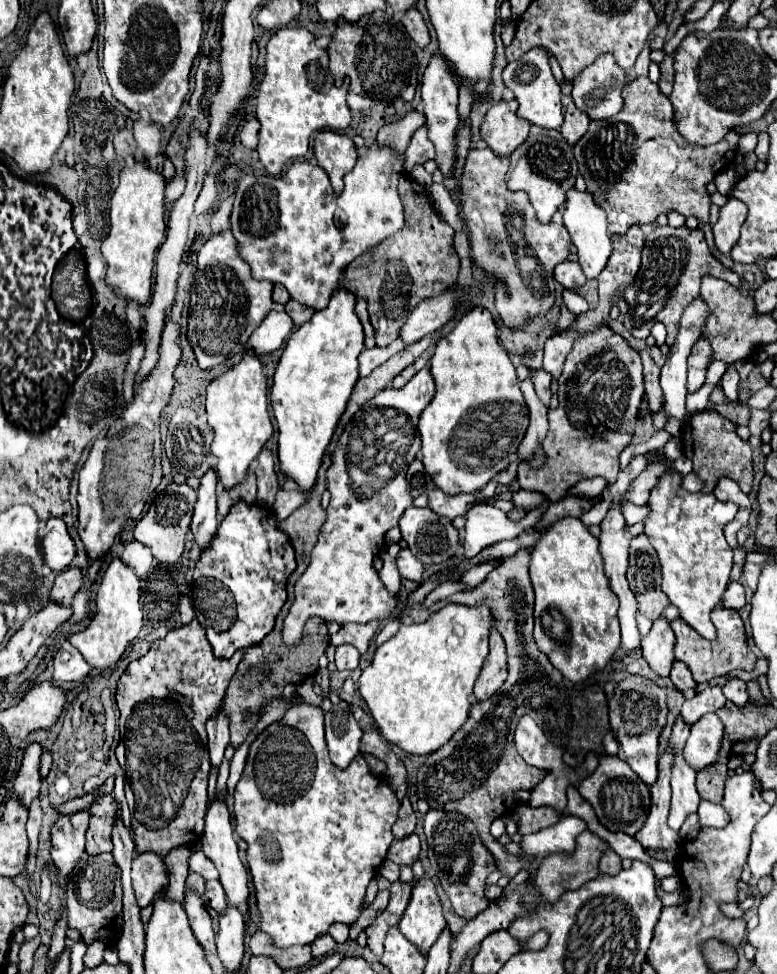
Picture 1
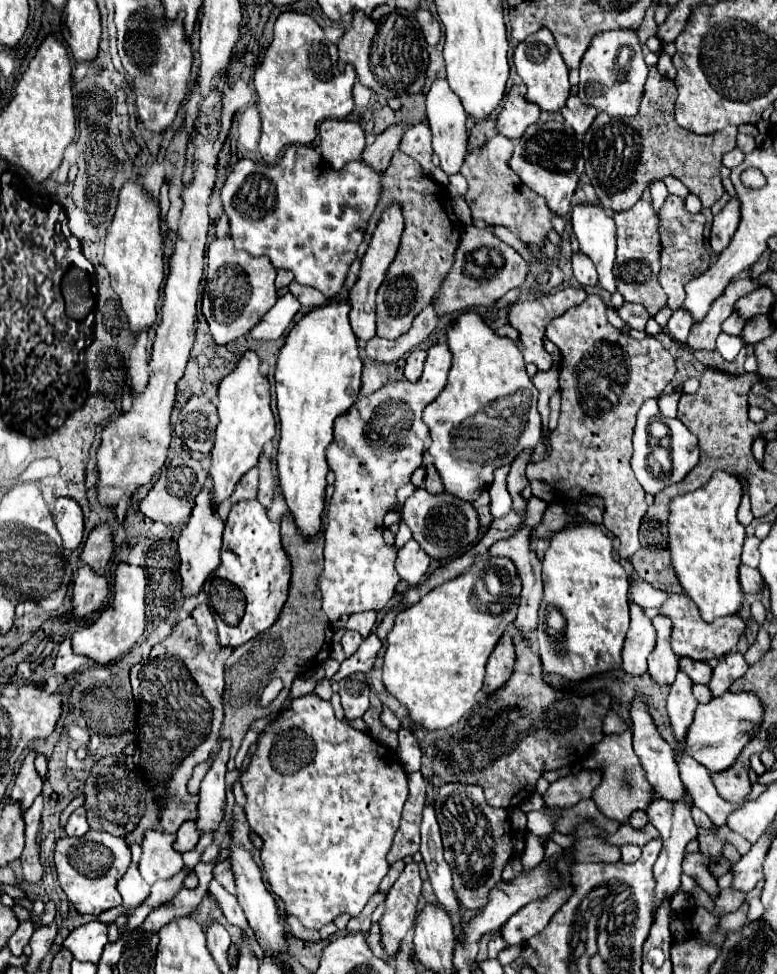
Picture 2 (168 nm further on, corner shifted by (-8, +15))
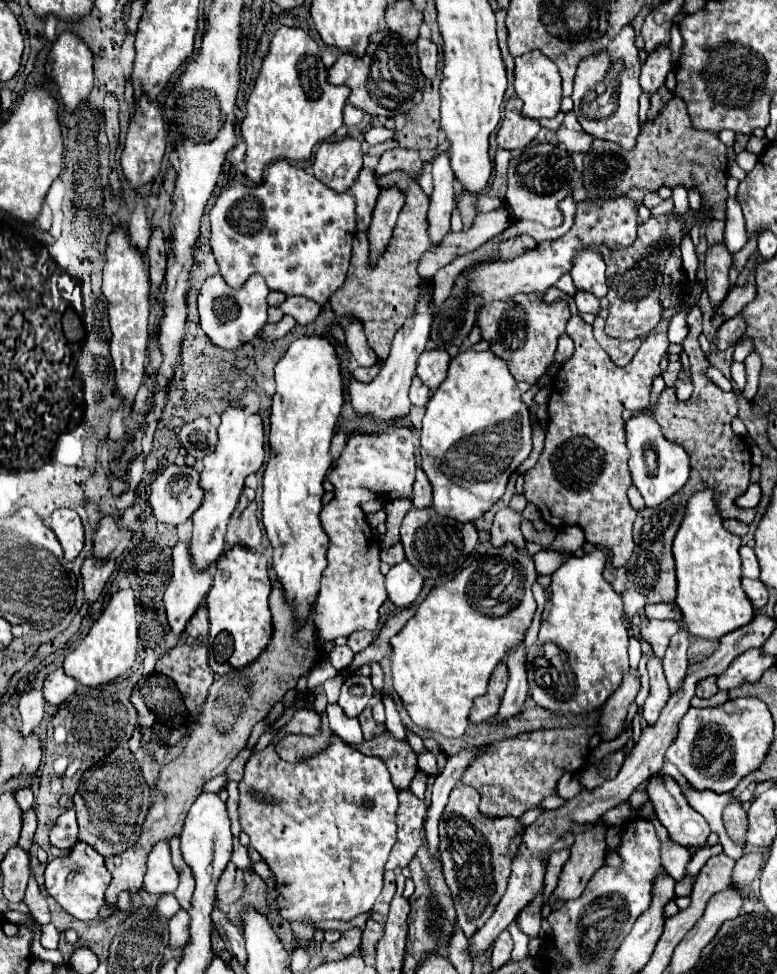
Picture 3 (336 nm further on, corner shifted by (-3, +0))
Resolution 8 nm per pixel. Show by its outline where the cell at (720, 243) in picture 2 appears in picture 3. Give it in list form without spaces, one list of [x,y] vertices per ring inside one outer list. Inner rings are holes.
[[[716,244],[706,252],[706,292],[714,308],[722,304],[730,290],[728,270],[732,266],[732,256],[724,244]]]

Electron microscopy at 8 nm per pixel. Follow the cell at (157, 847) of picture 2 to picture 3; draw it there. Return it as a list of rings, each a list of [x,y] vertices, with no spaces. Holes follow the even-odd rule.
[[[166,840],[154,844],[148,856],[148,870],[144,874],[144,890],[154,894],[168,894],[178,888],[178,872],[170,862],[170,848]]]

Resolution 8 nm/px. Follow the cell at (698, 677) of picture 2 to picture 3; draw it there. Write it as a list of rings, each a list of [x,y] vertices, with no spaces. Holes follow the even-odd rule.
[[[714,676],[702,680],[702,684],[698,684],[698,688],[696,688],[696,696],[700,696],[700,698],[712,698],[716,692],[718,692],[718,686],[716,686]]]

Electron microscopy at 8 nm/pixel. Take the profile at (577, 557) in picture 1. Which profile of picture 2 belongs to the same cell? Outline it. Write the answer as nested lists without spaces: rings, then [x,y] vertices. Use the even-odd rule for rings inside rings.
[[[575,523],[565,527],[561,533],[551,537],[551,545],[543,557],[543,601],[539,607],[539,655],[543,661],[543,671],[547,675],[563,675],[571,681],[581,681],[591,675],[619,669],[621,665],[621,649],[625,641],[625,633],[629,629],[629,603],[627,603],[627,571],[613,557],[611,539],[601,531],[595,523]],[[551,613],[559,613],[563,617],[563,625],[559,629],[549,627]]]

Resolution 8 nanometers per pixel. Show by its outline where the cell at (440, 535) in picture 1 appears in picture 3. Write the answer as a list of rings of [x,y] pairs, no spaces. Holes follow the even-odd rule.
[[[410,508],[402,522],[402,546],[406,560],[424,576],[432,580],[450,580],[466,564],[474,546],[478,542],[478,532],[472,524],[458,524],[456,520],[446,520],[434,512],[434,508],[416,510]]]

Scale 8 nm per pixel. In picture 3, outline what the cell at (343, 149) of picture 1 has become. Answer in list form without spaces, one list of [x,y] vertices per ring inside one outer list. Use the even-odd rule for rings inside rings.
[[[354,138],[324,142],[316,150],[314,176],[336,192],[346,192],[362,170],[362,148]]]

